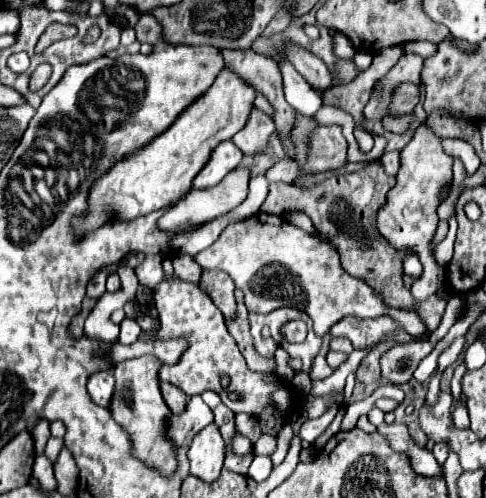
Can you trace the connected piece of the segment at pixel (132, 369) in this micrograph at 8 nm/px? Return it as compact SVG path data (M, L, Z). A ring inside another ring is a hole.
M143 355L135 359L127 359L115 365L115 395L111 401L111 415L113 419L125 427L129 441L133 443L133 457L145 461L149 469L155 469L159 475L173 475L177 471L177 449L169 443L165 433L167 419L171 415L169 407L165 405L161 391L157 389L157 373L159 373L159 359L155 355Z

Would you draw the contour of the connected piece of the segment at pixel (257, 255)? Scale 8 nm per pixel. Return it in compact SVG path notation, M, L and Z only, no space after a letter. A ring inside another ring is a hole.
M257 213L239 223L231 223L219 235L219 239L205 251L201 251L195 261L203 269L221 269L233 281L235 287L243 291L243 303L249 313L271 313L279 307L295 307L305 311L313 321L313 331L317 337L329 333L329 329L347 315L355 317L379 317L389 315L401 323L409 335L425 335L427 325L413 309L393 309L383 301L373 287L363 279L351 277L341 269L337 249L331 243L313 239L313 235L303 229L285 223L279 215Z

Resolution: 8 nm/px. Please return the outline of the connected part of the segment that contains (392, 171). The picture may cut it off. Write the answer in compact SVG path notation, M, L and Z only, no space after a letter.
M389 151L381 157L381 163L389 175L397 175L399 171L399 151Z

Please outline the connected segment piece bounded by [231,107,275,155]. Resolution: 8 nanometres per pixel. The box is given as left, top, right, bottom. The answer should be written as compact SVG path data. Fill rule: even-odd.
M253 107L247 125L231 139L245 155L253 155L267 147L269 135L275 131L275 123L257 107Z

